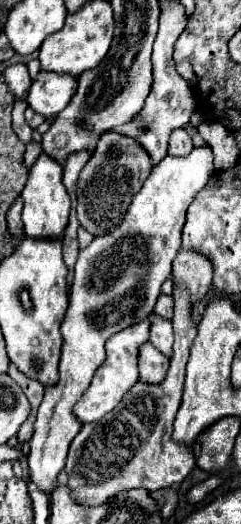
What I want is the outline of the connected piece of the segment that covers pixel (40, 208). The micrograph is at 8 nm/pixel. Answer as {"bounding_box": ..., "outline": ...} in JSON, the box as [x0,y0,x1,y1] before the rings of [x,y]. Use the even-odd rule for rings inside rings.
{"bounding_box":[22,152,70,238],"outline":[[[42,152],[36,162],[28,168],[28,180],[22,190],[22,222],[24,232],[30,238],[58,238],[64,234],[64,228],[68,224],[68,212],[70,212],[70,198],[62,184],[62,166]]]}

